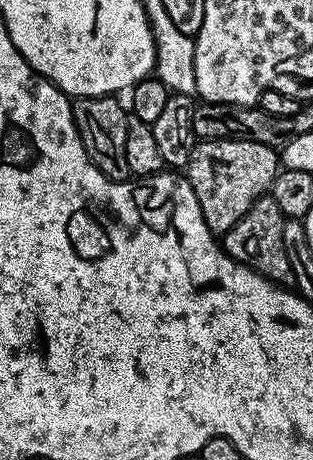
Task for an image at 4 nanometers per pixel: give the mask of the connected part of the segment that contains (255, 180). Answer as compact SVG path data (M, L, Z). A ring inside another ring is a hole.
M198 140L193 145L193 153L189 159L187 179L191 190L195 190L195 198L199 198L199 210L203 210L203 222L214 234L223 234L251 210L251 206L266 195L273 187L273 179L279 171L279 152L274 145L250 140Z

